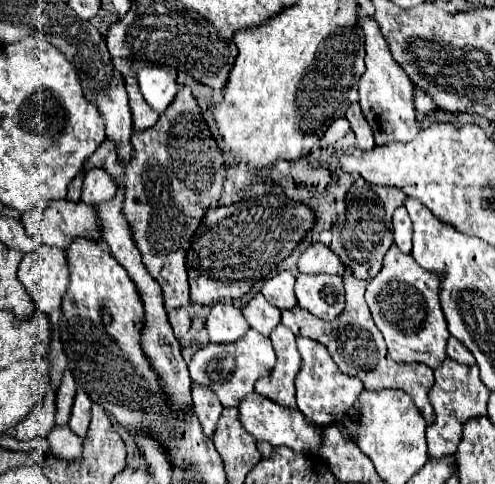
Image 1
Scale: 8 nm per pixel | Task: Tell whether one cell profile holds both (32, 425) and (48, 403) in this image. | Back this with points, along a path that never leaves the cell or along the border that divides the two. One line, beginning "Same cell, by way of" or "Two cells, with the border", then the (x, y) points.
Same cell, by way of (40, 426)

